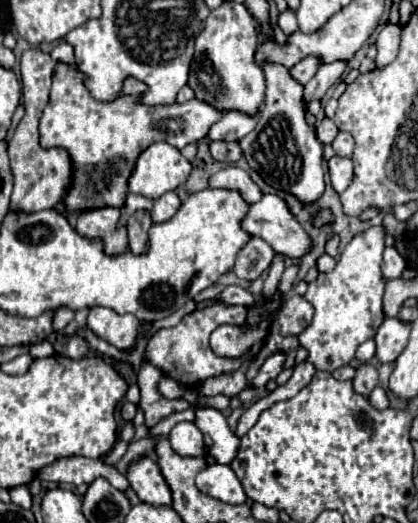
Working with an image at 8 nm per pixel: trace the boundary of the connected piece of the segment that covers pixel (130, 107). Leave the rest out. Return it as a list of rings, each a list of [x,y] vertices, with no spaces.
[[[57,61],[49,103],[39,121],[39,141],[43,149],[61,147],[69,151],[73,175],[63,197],[67,211],[83,213],[103,209],[103,205],[121,209],[129,193],[129,179],[135,171],[137,159],[151,143],[167,141],[169,145],[183,149],[185,145],[207,137],[209,127],[221,119],[219,111],[199,99],[191,99],[189,103],[147,105],[143,103],[145,91],[145,83],[125,77],[123,89],[113,101],[97,101],[85,85],[85,73],[75,63],[67,65]]]

